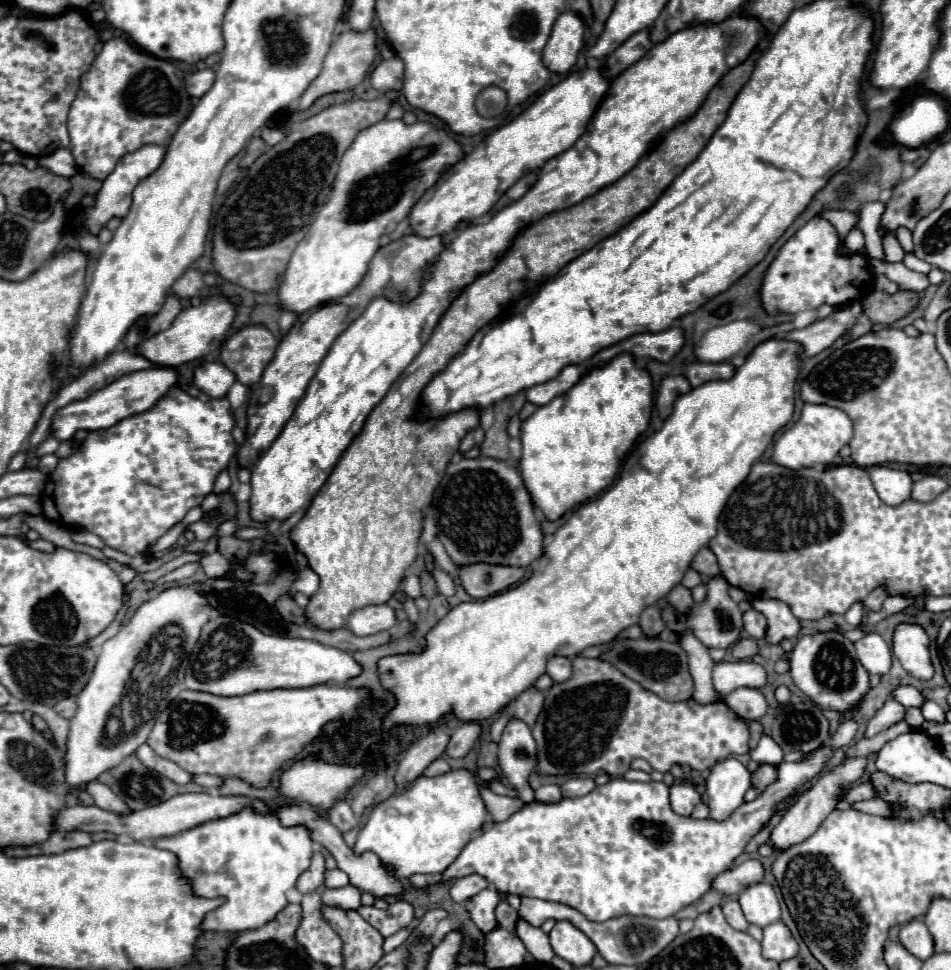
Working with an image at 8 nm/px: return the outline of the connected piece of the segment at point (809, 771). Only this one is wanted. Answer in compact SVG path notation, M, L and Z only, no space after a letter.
M821 744L815 748L815 752L805 754L797 762L779 764L775 782L769 784L753 802L739 806L725 822L715 822L709 818L695 820L691 816L675 814L669 806L669 786L653 780L629 782L625 778L615 778L581 798L563 798L555 804L531 802L525 804L523 810L515 812L509 820L479 832L461 850L457 860L441 874L441 884L453 878L479 874L501 892L563 902L595 922L603 922L621 914L667 918L699 900L711 888L711 880L725 872L729 864L745 850L747 842L771 818L775 808L801 784L821 774L831 756L833 748L829 744Z

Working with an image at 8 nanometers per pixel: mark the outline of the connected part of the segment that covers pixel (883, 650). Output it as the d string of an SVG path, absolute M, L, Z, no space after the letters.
M875 632L867 634L859 642L855 642L855 648L857 648L859 662L865 666L869 674L881 676L891 668L891 650L879 634Z

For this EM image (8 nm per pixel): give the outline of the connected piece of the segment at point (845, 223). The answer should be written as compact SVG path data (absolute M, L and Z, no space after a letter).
M827 210L827 212L823 212L821 216L823 216L825 220L829 220L829 222L835 226L835 230L839 232L839 252L843 252L843 254L853 254L853 252L845 246L845 236L853 230L853 226L855 226L855 222L857 222L855 212L851 214L851 212L847 212L847 210Z

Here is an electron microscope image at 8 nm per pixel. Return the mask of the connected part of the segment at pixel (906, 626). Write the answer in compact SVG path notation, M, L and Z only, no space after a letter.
M901 622L893 632L893 654L901 666L915 678L929 680L933 676L933 666L929 658L929 636L923 626Z

